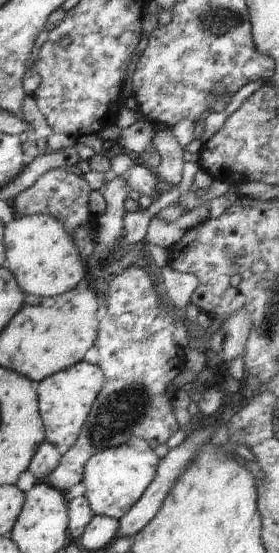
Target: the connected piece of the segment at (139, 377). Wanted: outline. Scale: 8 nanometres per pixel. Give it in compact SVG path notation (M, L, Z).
M128 267L122 273L116 273L109 285L109 295L107 298L107 314L100 323L99 338L96 339L95 346L98 349L100 360L99 366L107 376L104 389L96 399L95 406L88 418L88 423L84 426L80 434L79 441L75 446L65 450L63 461L56 471L47 477L48 483L54 487L60 487L60 491L68 491L76 483L83 483L85 467L91 457L110 447L118 447L122 443L128 443L133 437L145 439L152 449L156 449L162 443L168 443L168 439L181 429L174 411L174 399L179 388L174 385L174 379L185 371L184 367L184 348L174 341L173 313L162 311L156 287L150 279L150 275L142 267Z

